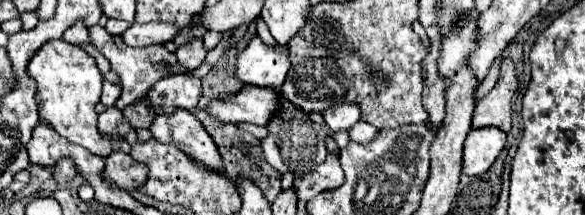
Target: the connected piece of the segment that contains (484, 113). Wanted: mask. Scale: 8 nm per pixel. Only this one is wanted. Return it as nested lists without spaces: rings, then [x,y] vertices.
[[[510,58],[502,60],[500,66],[500,76],[496,86],[490,90],[488,96],[484,96],[476,110],[474,110],[474,128],[484,128],[484,126],[496,126],[504,132],[510,132],[512,124],[512,96],[518,88],[516,72],[514,72],[514,62]]]

